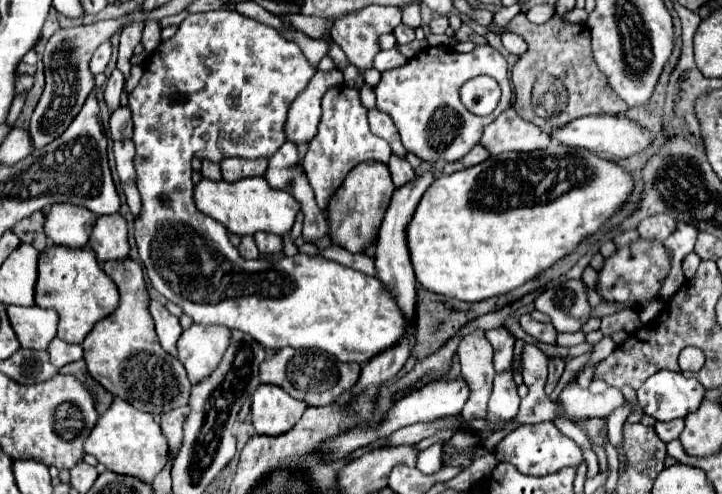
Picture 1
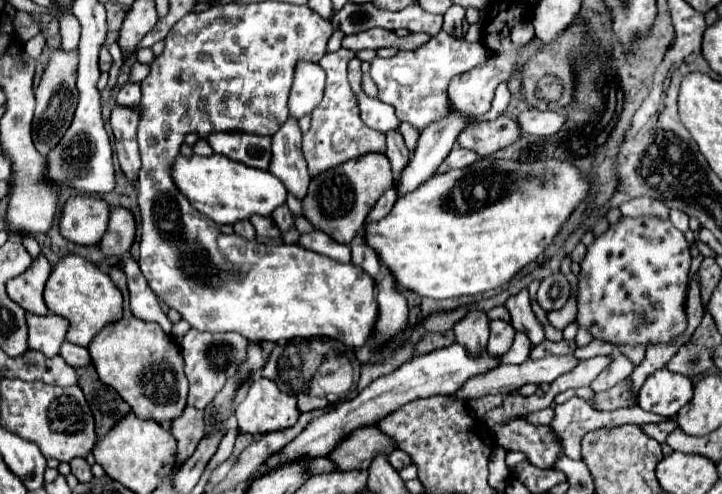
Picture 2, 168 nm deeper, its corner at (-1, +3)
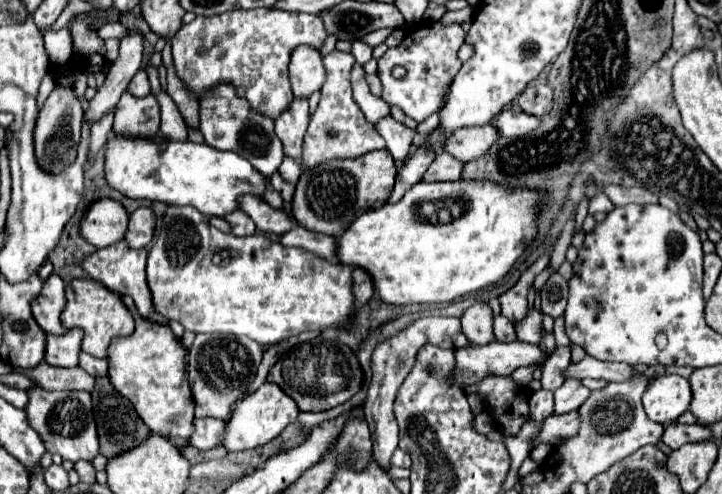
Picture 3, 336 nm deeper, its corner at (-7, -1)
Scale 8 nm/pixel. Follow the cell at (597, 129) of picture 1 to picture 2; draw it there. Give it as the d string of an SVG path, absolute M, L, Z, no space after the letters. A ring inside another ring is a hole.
M525 110L517 118L523 134L533 136L553 136L563 130L567 122L567 112L539 112L539 110Z

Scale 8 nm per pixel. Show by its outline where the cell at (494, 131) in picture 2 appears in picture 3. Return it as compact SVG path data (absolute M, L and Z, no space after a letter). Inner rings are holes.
M463 126L453 130L451 134L445 134L443 138L443 150L455 156L461 162L477 160L481 154L487 152L487 148L499 138L499 132L495 126Z

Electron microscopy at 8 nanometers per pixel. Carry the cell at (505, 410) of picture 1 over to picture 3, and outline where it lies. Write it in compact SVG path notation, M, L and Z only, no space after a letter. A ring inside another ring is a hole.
M535 308L527 312L527 318L515 322L515 332L517 338L523 342L539 342L541 340L541 330L543 330L543 314Z

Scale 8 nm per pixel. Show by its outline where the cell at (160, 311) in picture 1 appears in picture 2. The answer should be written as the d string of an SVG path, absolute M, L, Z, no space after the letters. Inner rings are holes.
M127 260L123 264L123 270L127 274L127 282L129 282L129 292L131 292L131 312L141 318L141 320L149 320L149 322L157 322L165 334L171 334L173 322L169 320L169 316L161 310L159 300L155 296L155 292L149 288L149 284L145 282L145 276L141 274L139 266L135 260Z

